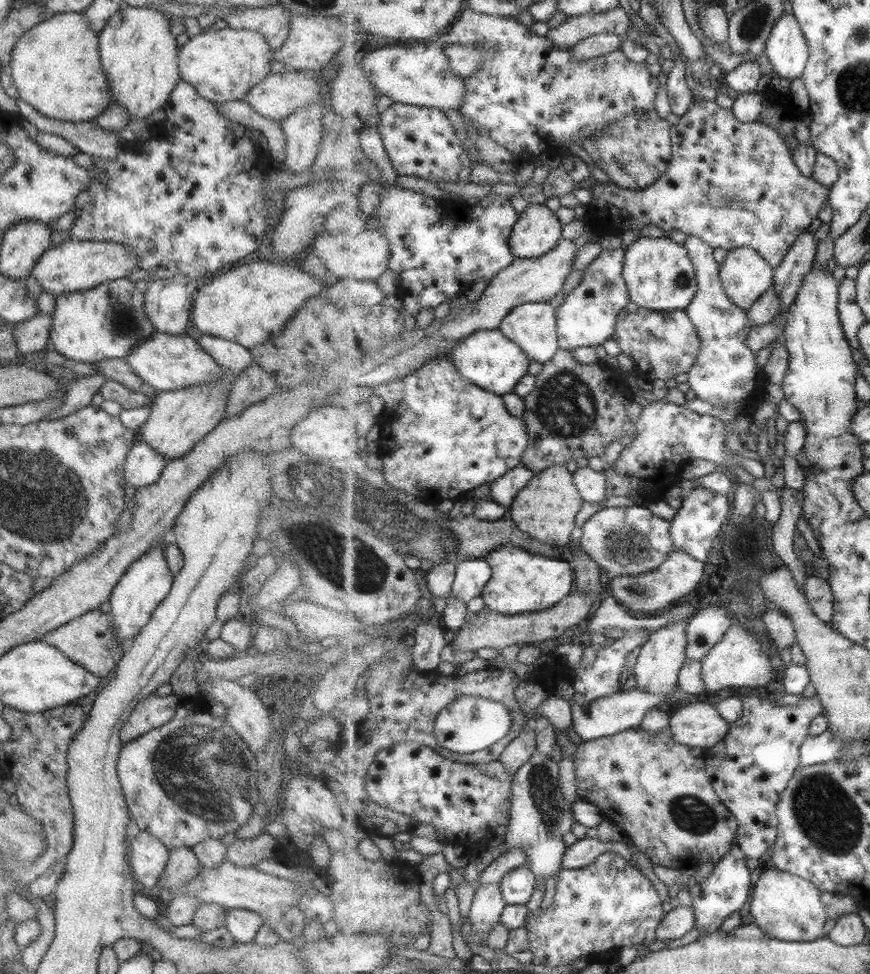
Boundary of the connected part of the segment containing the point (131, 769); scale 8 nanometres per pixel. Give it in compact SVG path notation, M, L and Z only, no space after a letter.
M207 702L177 707L169 721L122 743L117 757L117 778L129 816L141 831L153 835L167 850L195 846L205 839L234 833L252 815L257 803L257 771L254 754L224 718L211 715Z

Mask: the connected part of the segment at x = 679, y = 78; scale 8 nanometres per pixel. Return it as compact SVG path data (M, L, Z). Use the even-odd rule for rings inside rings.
M676 58L665 86L669 92L673 114L683 117L694 105L694 96L687 84L687 66L681 58Z

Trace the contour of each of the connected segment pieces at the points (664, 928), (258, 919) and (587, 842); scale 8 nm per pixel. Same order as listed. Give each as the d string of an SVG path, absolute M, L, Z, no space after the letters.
M674 904L674 908L665 915L661 926L657 929L657 940L683 938L696 926L697 916L694 908Z
M241 908L228 909L224 920L231 938L238 943L252 942L262 923L262 917L257 912Z
M586 837L579 839L567 849L563 857L565 869L579 869L593 864L601 854L612 851L612 842Z

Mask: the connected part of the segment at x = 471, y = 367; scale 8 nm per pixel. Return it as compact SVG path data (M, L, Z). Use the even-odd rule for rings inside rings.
M500 328L475 332L449 351L447 357L453 360L457 370L469 382L499 396L514 392L519 381L529 372L531 358L527 356L527 352L521 346L514 344L507 336L504 336Z

